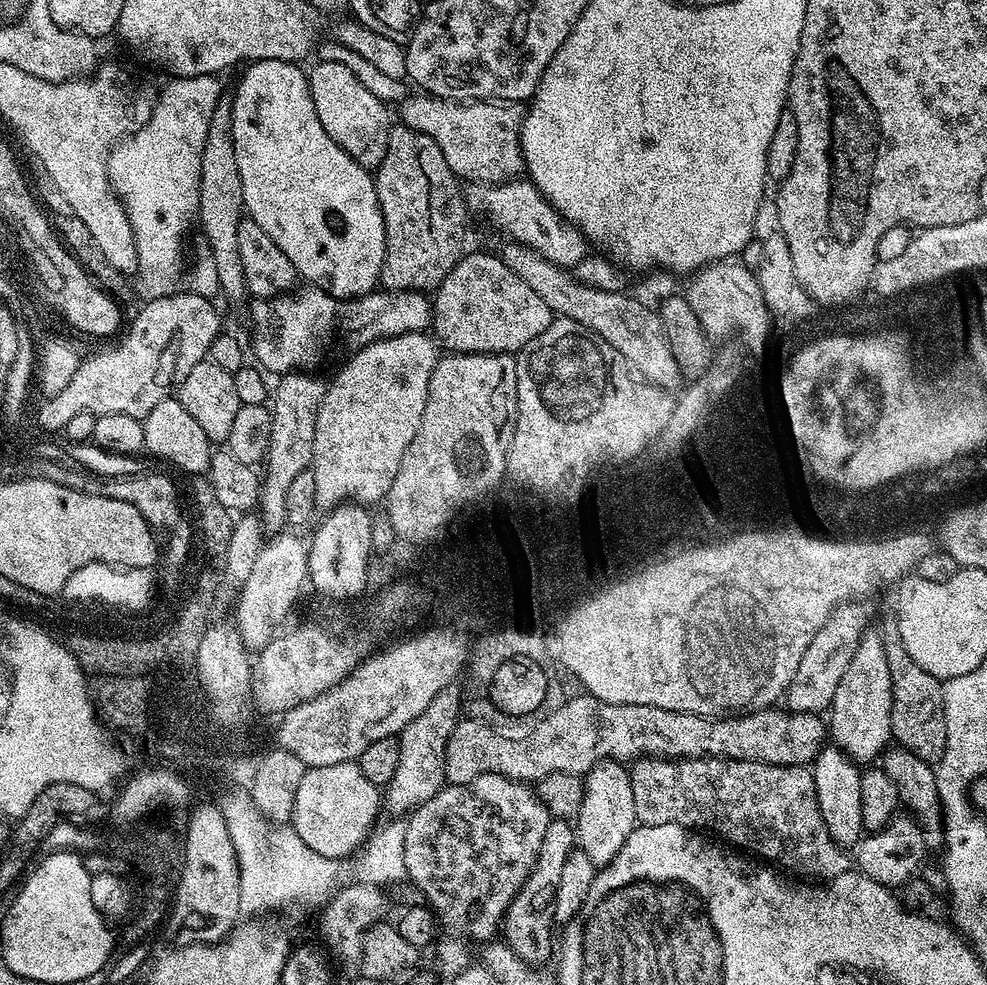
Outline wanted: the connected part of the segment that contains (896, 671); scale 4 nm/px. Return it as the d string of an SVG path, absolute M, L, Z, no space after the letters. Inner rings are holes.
M897 639L885 643L887 666L892 683L892 734L895 743L918 758L935 762L946 750L946 726L944 725L944 693L941 681L907 655Z

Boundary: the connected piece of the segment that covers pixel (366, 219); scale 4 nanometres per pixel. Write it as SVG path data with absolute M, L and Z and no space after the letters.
M258 60L247 65L232 100L232 141L242 178L242 198L247 215L273 239L274 246L290 258L297 277L341 301L359 298L380 283L386 234L378 206L376 181L318 122L305 69L291 60Z

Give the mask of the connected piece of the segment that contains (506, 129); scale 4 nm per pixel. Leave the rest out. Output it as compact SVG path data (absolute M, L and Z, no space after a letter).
M408 94L398 104L399 123L430 134L442 150L442 158L457 178L480 180L481 185L495 186L511 181L525 171L524 158L520 154L520 122L522 108L511 100L477 100L461 102L443 100L441 96Z

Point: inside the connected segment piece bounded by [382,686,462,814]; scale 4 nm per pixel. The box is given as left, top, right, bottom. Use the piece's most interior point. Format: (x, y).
(419, 774)

